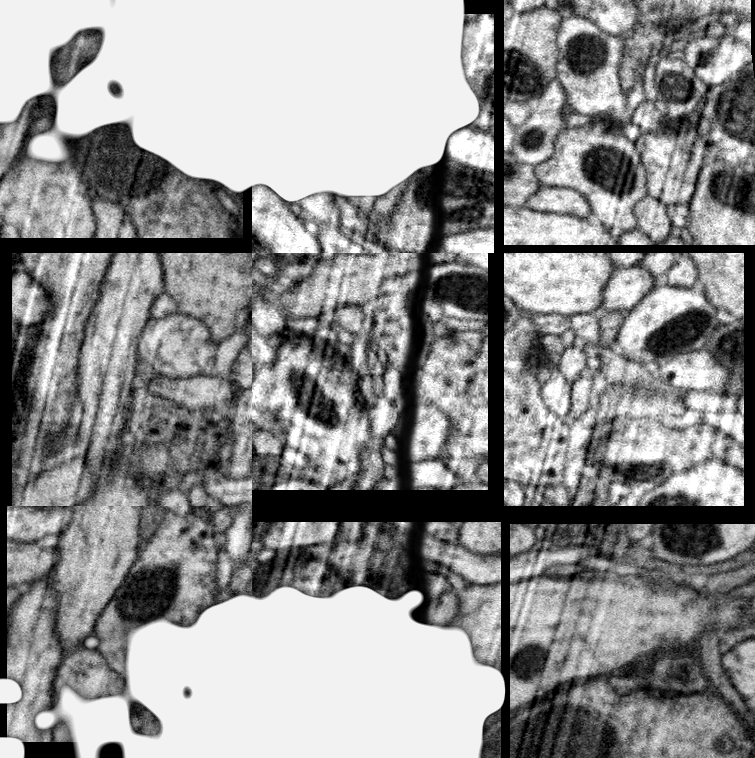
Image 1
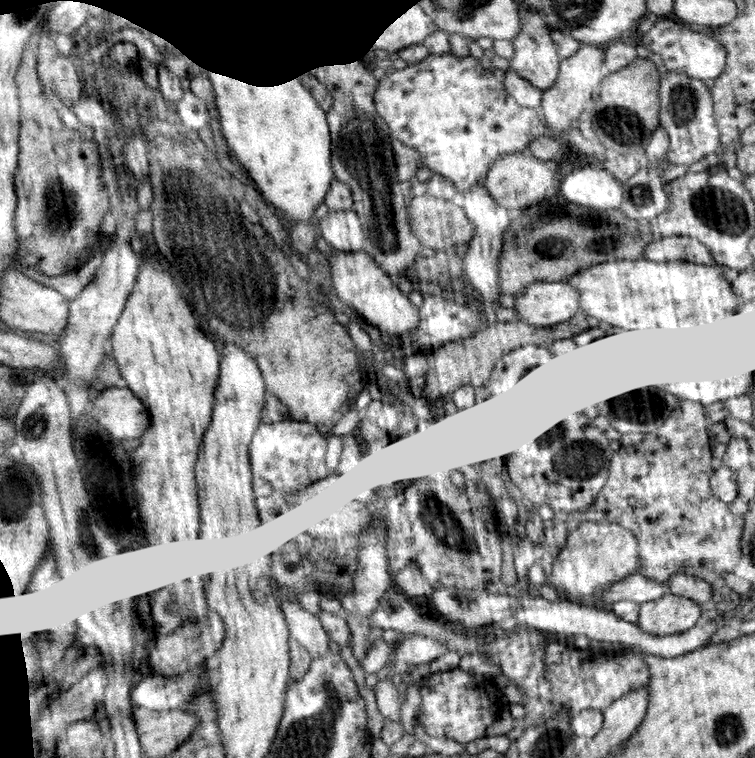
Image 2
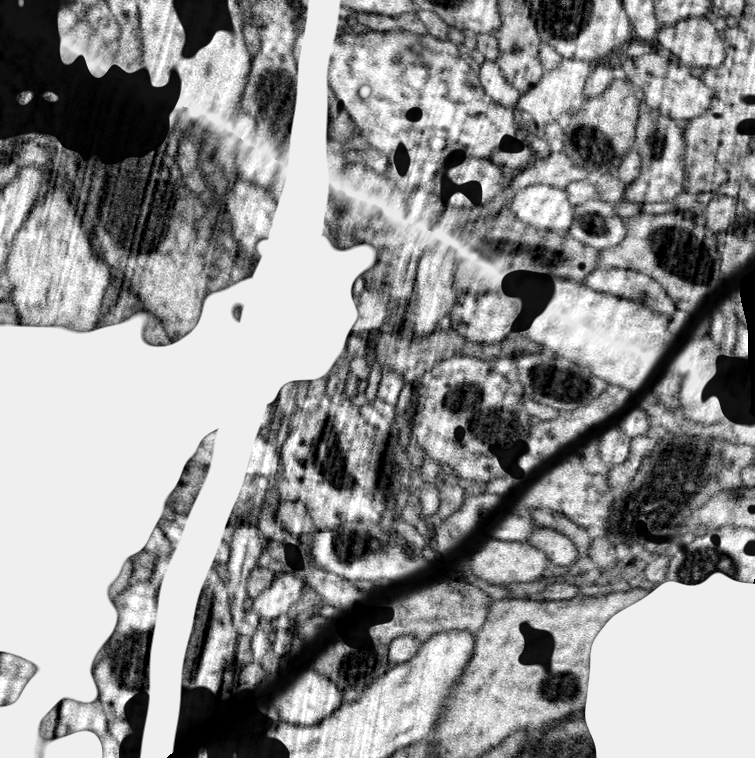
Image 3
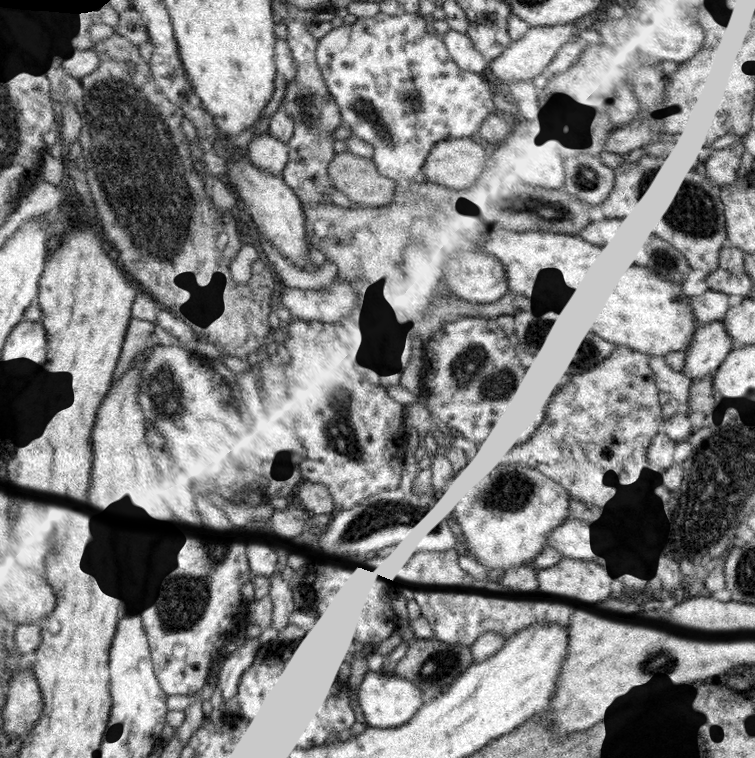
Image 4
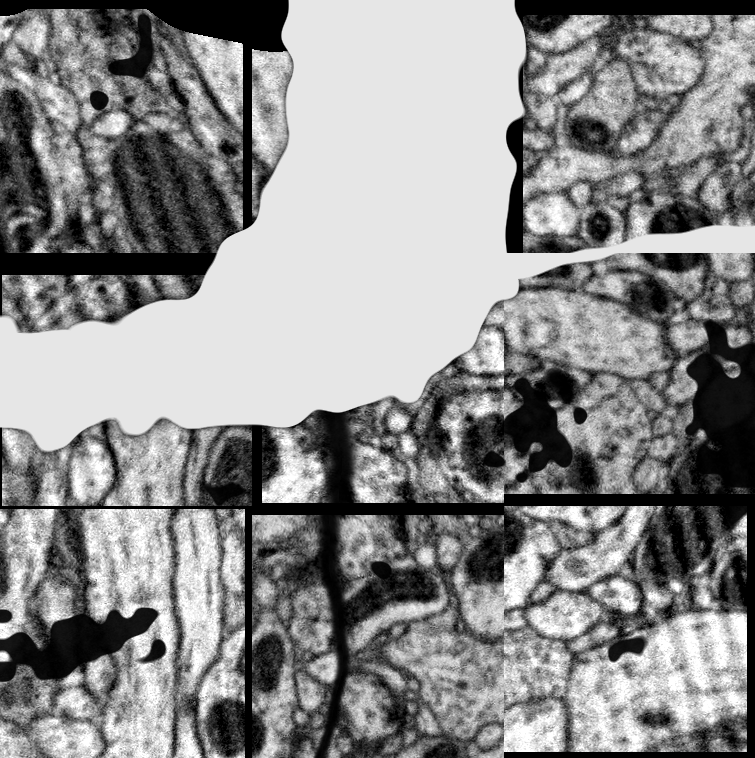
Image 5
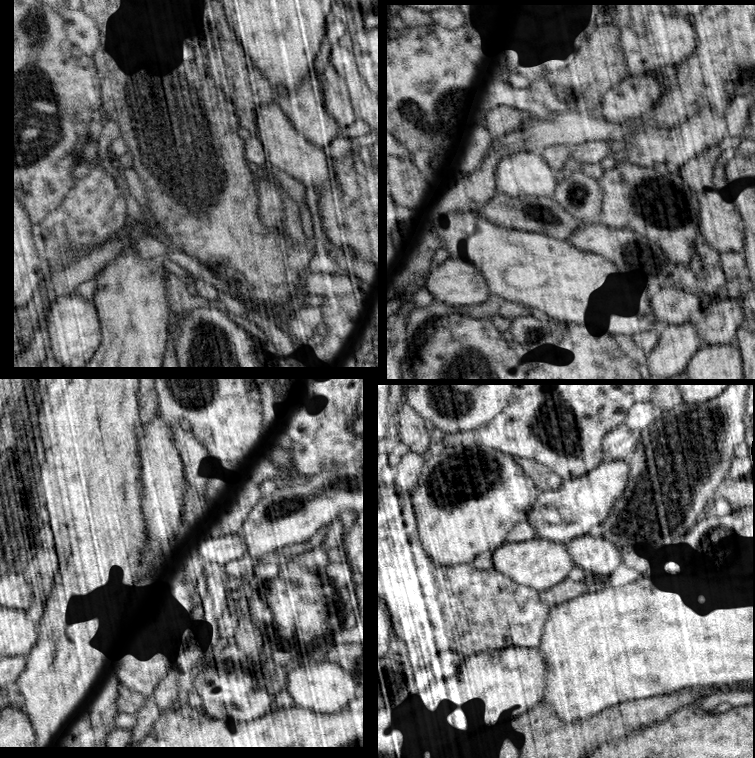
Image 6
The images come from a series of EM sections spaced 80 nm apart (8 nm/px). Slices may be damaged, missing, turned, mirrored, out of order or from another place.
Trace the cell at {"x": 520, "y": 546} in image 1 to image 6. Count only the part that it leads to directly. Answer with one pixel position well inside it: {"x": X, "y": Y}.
{"x": 539, "y": 563}

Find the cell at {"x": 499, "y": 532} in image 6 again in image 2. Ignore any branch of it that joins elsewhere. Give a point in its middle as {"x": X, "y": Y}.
{"x": 597, "y": 554}

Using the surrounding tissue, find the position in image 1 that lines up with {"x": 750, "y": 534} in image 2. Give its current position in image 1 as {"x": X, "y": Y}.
{"x": 575, "y": 451}

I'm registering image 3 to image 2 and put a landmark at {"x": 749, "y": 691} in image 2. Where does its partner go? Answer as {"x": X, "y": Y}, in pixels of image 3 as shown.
{"x": 583, "y": 653}

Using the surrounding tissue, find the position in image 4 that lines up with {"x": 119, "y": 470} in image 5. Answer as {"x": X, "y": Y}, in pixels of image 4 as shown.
{"x": 48, "y": 353}

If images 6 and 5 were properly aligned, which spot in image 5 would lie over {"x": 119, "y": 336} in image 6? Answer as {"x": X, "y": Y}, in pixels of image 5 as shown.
{"x": 134, "y": 468}

